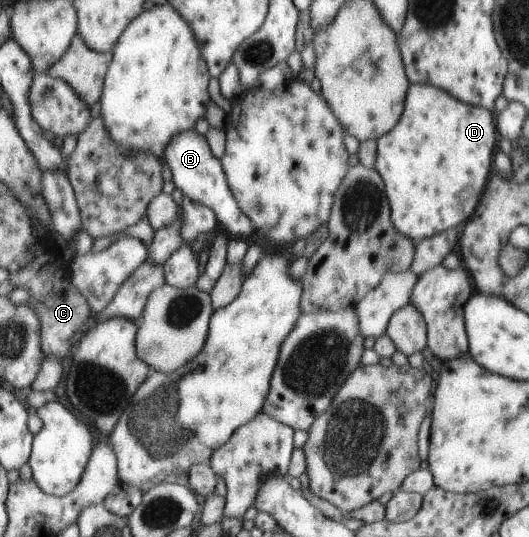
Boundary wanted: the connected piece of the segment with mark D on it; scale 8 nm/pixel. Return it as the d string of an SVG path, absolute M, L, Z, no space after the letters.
M411 83L405 101L402 119L398 120L396 127L377 139L374 168L383 179L394 227L417 244L443 231L456 228L456 225L464 223L474 213L492 169L497 129L495 111L458 103L458 99L448 95L447 91L432 85Z

